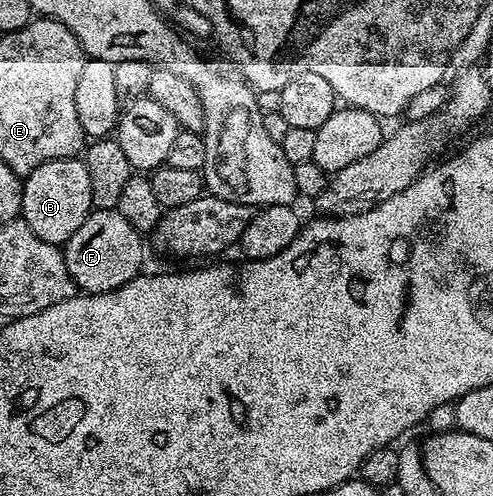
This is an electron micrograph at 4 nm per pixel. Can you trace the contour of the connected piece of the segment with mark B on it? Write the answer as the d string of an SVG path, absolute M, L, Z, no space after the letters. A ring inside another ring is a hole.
M66 157L53 159L49 163L41 163L32 173L22 178L23 211L21 219L45 243L53 243L60 247L85 223L91 212L91 192L89 191L89 171L81 159Z

